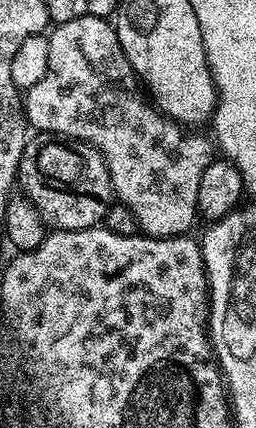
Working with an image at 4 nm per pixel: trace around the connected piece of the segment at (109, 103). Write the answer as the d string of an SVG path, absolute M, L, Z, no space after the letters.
M82 16L78 20L70 20L62 22L51 27L50 33L47 35L50 44L50 64L46 76L42 76L42 80L38 80L38 84L34 84L34 88L26 91L22 98L22 114L26 119L29 127L33 131L43 132L46 134L54 134L65 138L74 138L78 142L86 142L89 146L95 148L104 162L108 166L110 172L110 180L112 181L112 193L115 201L121 206L130 208L130 212L134 212L134 216L138 220L141 231L149 238L170 238L177 239L187 235L188 230L195 222L198 222L198 183L202 181L202 172L206 172L206 168L214 157L214 146L211 141L208 142L200 135L200 132L189 132L178 122L173 122L171 118L164 117L155 105L146 97L145 91L142 89L142 83L135 74L132 73L132 65L130 60L126 60L126 56L122 52L122 48L118 44L118 36L116 35L116 27L108 18L95 18L94 16Z

